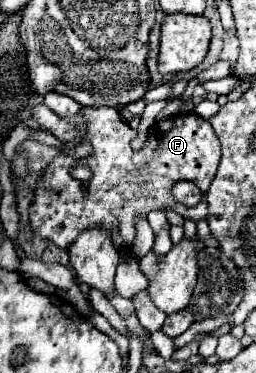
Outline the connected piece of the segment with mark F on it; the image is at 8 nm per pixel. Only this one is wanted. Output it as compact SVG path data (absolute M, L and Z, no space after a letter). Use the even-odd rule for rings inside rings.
M82 107L80 115L86 123L86 141L92 147L88 157L76 157L68 149L60 149L58 155L40 173L34 199L30 203L32 231L48 241L54 241L62 249L70 249L76 237L86 229L102 229L112 237L114 249L122 257L132 257L136 239L136 217L146 217L150 211L164 211L166 207L190 219L194 223L206 219L208 205L200 201L188 209L176 203L170 195L170 187L180 181L192 181L202 193L208 191L220 161L220 141L208 121L196 113L178 113L174 117L158 121L146 135L142 149L132 149L132 139L138 135L114 107ZM86 163L92 169L90 181L78 181L72 177L72 167Z

